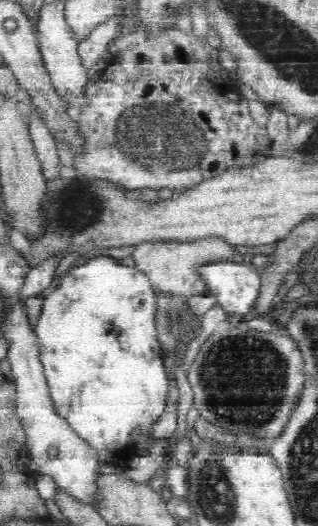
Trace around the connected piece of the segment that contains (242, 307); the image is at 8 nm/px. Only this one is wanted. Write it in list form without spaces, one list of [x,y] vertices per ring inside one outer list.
[[[216,262],[204,266],[200,273],[204,277],[206,291],[215,297],[225,312],[239,321],[250,316],[262,287],[261,275],[254,264]]]

